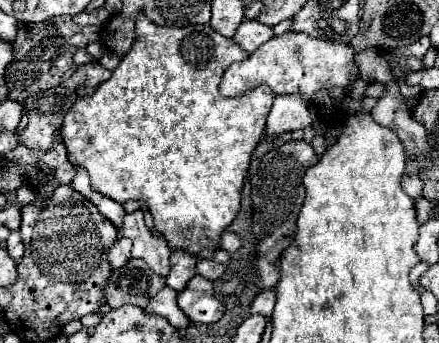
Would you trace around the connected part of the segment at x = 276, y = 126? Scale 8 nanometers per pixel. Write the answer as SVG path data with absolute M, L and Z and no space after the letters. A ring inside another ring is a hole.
M275 96L273 108L267 118L265 140L273 142L283 132L293 132L311 126L317 120L315 106L301 96Z

